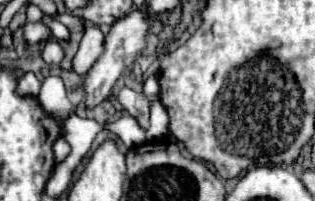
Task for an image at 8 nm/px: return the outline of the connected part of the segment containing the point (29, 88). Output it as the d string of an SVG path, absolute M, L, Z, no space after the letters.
M25 72L21 78L19 78L19 94L21 96L35 96L39 94L39 78L33 74L33 72Z

